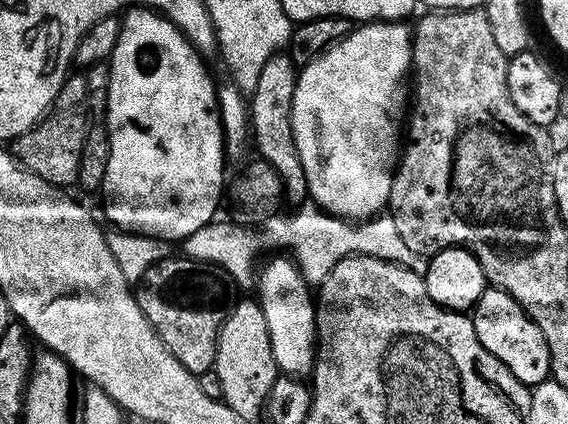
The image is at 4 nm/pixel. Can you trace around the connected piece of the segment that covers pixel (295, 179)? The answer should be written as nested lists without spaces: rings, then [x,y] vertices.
[[[281,53],[270,57],[270,61],[266,61],[266,65],[262,68],[262,73],[258,76],[258,85],[254,85],[254,89],[250,93],[248,122],[250,124],[250,139],[254,147],[256,143],[257,152],[255,154],[270,165],[274,165],[278,177],[282,177],[284,194],[289,200],[300,199],[296,201],[304,201],[309,198],[306,173],[302,169],[302,161],[298,157],[298,149],[294,141],[294,129],[292,128],[292,98],[294,97],[294,89],[296,88],[297,74],[297,64],[293,63],[288,54]]]

